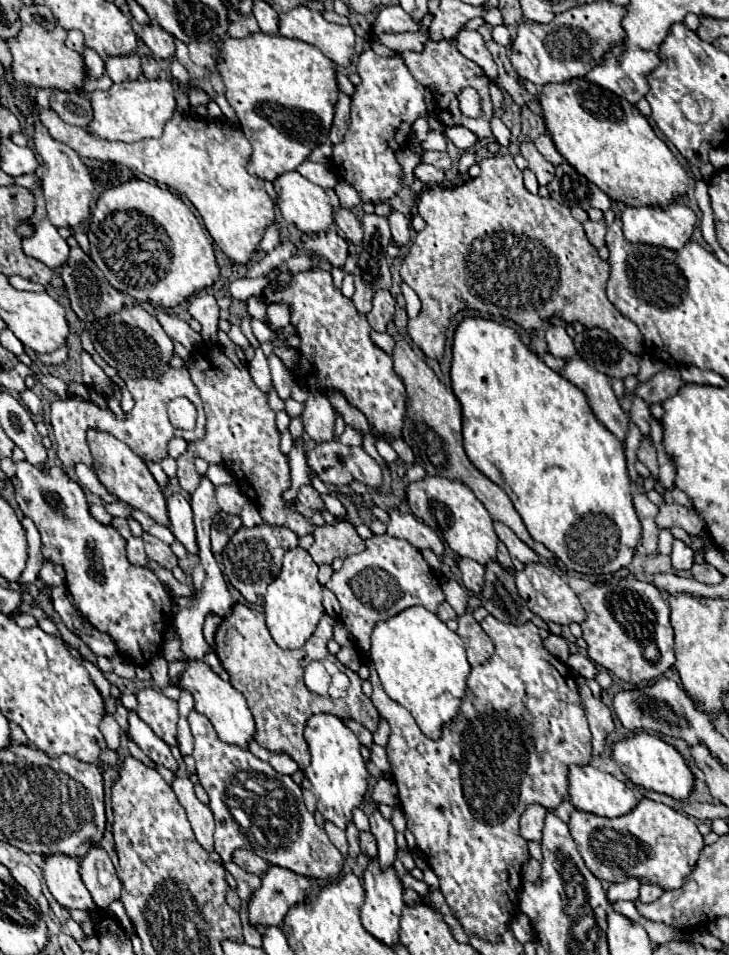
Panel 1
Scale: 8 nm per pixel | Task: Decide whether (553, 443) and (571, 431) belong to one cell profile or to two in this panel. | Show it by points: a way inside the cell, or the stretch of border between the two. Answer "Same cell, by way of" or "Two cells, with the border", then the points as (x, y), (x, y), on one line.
Same cell, by way of (563, 439)

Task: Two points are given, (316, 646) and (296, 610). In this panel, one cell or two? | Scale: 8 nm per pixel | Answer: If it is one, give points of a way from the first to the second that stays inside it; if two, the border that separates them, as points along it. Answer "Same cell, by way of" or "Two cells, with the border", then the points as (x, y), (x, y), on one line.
Two cells, with the border (263, 612), (268, 630), (274, 642), (284, 650), (293, 651), (299, 650), (306, 644), (310, 636), (316, 631), (316, 626), (325, 613)

